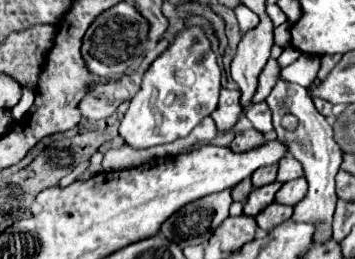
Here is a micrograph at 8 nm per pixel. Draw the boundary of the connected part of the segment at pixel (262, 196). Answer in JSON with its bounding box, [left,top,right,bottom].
[244,183,282,217]

